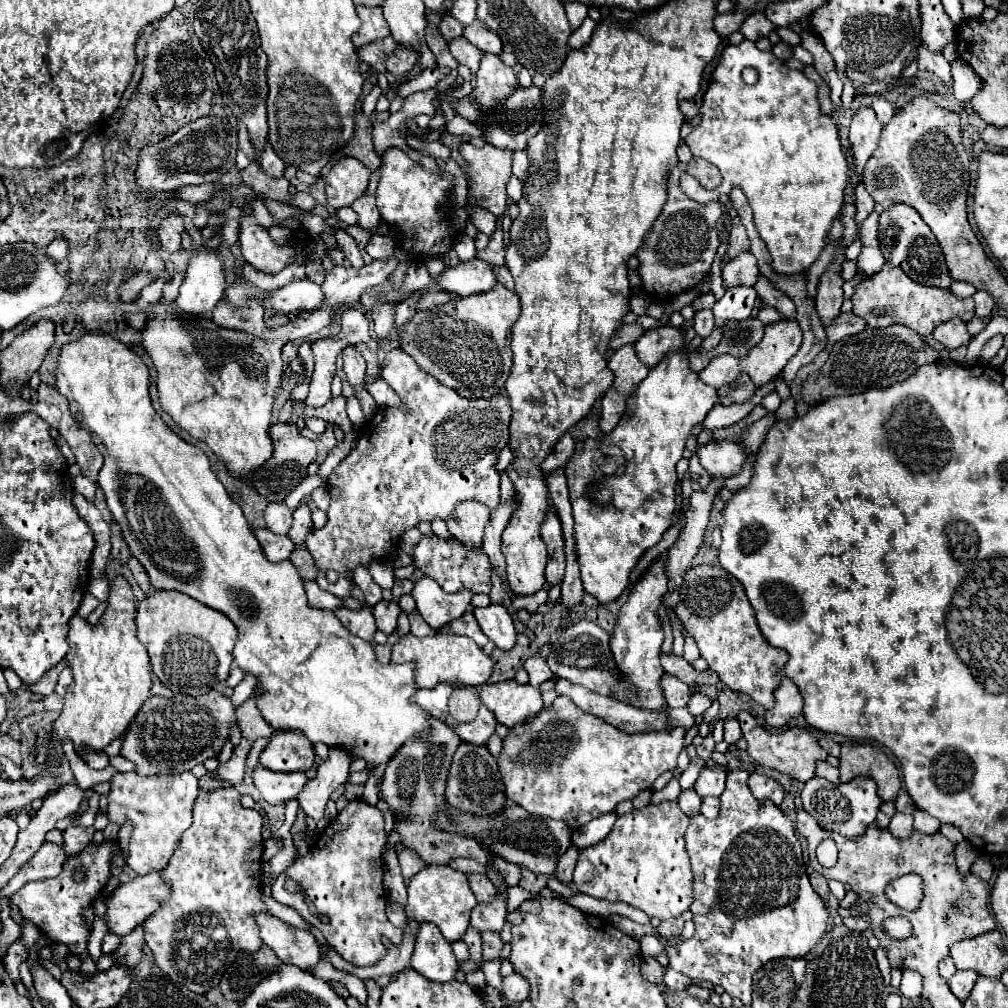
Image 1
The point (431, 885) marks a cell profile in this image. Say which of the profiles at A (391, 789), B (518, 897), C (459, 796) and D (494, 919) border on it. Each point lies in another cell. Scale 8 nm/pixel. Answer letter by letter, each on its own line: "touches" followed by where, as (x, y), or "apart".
A: touches (436, 864)
B: apart
C: apart
D: touches (470, 914)

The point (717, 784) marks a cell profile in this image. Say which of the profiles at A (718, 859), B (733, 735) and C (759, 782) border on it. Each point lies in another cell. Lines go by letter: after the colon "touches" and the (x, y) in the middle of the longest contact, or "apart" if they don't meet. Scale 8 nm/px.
A: touches (725, 783)
B: apart
C: apart

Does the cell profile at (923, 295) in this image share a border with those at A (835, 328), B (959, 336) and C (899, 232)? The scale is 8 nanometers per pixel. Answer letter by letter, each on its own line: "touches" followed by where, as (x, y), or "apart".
A: touches (860, 318)
B: touches (949, 320)
C: touches (914, 279)

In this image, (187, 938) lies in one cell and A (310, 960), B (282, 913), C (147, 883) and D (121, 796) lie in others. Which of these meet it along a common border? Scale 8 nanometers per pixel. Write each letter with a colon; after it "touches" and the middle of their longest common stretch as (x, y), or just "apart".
A: touches (257, 925)
B: touches (262, 898)
C: touches (161, 899)
D: touches (184, 832)

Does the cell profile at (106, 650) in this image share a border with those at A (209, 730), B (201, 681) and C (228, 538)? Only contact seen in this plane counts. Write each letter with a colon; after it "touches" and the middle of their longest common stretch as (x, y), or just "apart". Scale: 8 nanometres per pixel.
A: touches (135, 715)
B: touches (141, 641)
C: apart

